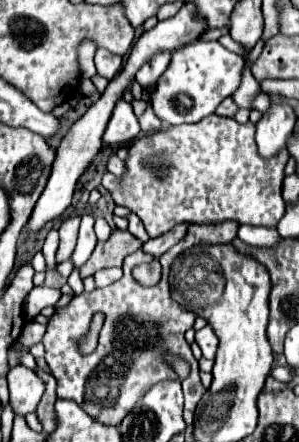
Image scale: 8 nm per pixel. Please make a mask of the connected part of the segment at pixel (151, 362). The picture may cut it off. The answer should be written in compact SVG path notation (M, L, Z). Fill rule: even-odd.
M221 222L217 226L189 226L185 238L171 250L167 250L163 256L159 256L163 276L157 286L143 288L133 280L131 276L133 266L153 260L151 254L137 250L125 258L121 280L113 282L107 288L95 288L93 292L83 292L75 296L69 302L69 306L55 312L49 318L43 344L45 344L45 360L51 368L51 374L57 380L57 398L77 402L91 418L97 418L97 422L119 424L155 382L179 380L173 368L167 362L163 362L163 354L173 352L191 364L191 374L185 380L181 380L185 394L183 418L187 426L191 426L195 406L205 394L205 386L199 380L199 364L183 336L193 326L195 314L181 308L171 298L169 270L173 260L183 250L189 250L195 244L227 244L237 236L237 228L239 228L237 222ZM87 310L101 310L105 316L97 348L91 354L83 354L79 350L79 342L87 334Z

